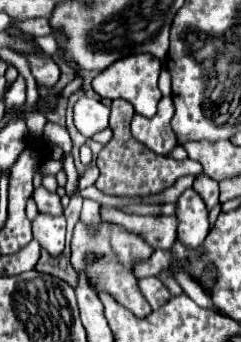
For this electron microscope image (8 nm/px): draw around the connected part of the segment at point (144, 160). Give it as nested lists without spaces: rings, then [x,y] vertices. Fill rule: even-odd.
[[[114,100],[110,106],[110,128],[112,128],[112,140],[100,150],[96,164],[100,168],[100,176],[96,180],[96,188],[104,194],[110,196],[126,196],[126,198],[144,198],[144,196],[154,196],[172,186],[180,176],[186,174],[198,174],[202,166],[190,158],[186,160],[174,160],[174,158],[164,158],[156,156],[150,148],[140,144],[132,134],[130,134],[130,122],[134,118],[134,108],[126,100]]]

